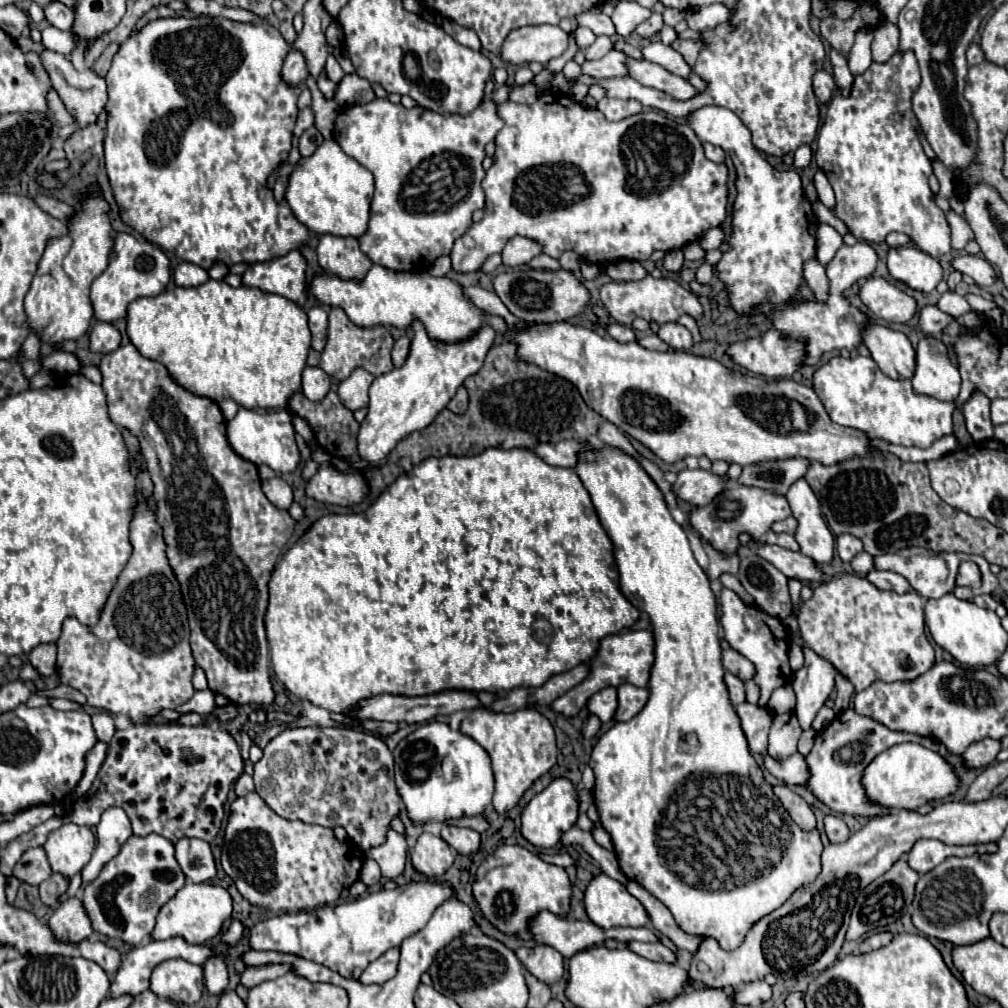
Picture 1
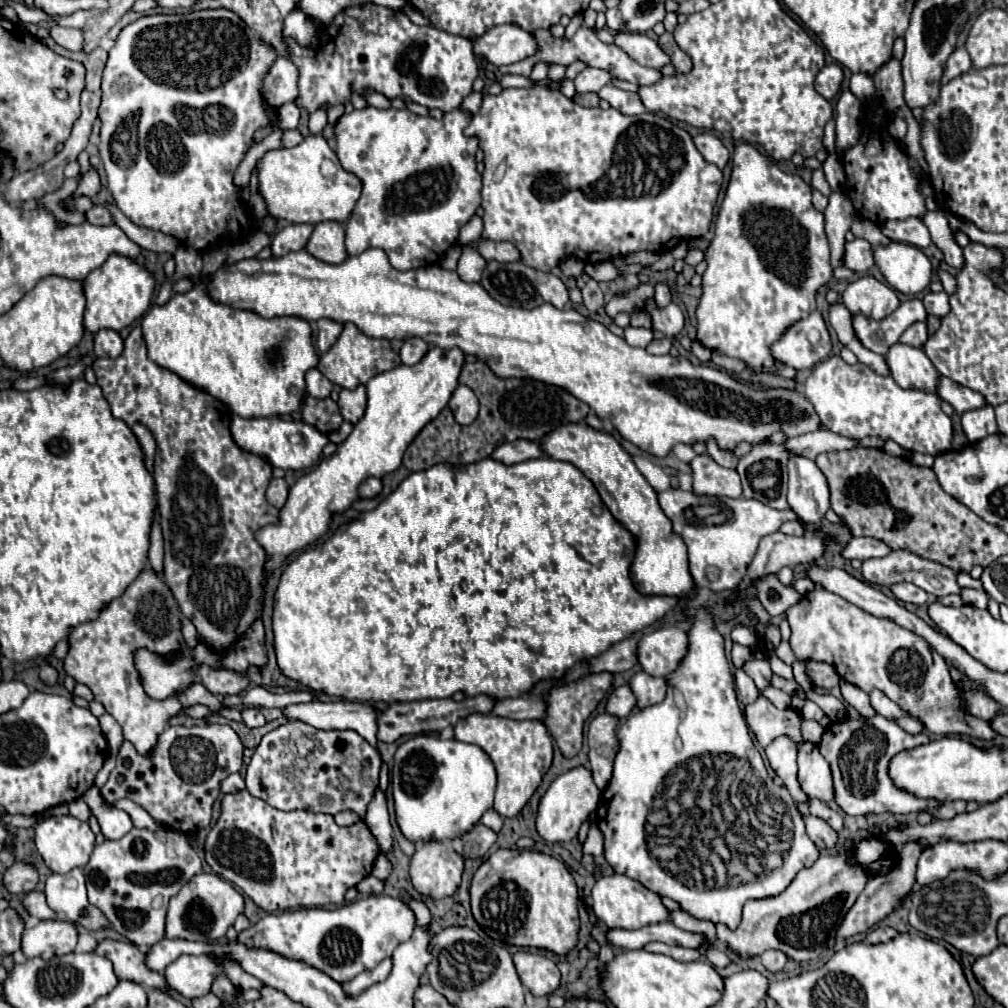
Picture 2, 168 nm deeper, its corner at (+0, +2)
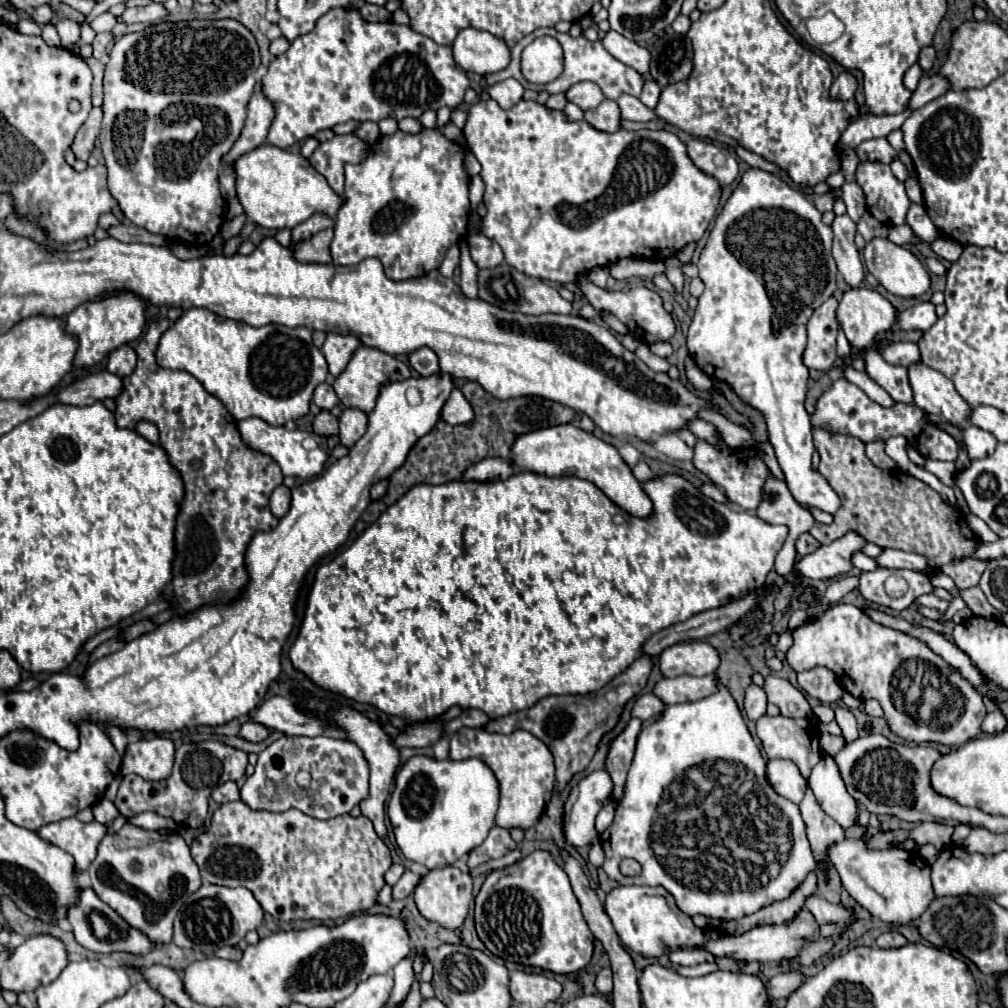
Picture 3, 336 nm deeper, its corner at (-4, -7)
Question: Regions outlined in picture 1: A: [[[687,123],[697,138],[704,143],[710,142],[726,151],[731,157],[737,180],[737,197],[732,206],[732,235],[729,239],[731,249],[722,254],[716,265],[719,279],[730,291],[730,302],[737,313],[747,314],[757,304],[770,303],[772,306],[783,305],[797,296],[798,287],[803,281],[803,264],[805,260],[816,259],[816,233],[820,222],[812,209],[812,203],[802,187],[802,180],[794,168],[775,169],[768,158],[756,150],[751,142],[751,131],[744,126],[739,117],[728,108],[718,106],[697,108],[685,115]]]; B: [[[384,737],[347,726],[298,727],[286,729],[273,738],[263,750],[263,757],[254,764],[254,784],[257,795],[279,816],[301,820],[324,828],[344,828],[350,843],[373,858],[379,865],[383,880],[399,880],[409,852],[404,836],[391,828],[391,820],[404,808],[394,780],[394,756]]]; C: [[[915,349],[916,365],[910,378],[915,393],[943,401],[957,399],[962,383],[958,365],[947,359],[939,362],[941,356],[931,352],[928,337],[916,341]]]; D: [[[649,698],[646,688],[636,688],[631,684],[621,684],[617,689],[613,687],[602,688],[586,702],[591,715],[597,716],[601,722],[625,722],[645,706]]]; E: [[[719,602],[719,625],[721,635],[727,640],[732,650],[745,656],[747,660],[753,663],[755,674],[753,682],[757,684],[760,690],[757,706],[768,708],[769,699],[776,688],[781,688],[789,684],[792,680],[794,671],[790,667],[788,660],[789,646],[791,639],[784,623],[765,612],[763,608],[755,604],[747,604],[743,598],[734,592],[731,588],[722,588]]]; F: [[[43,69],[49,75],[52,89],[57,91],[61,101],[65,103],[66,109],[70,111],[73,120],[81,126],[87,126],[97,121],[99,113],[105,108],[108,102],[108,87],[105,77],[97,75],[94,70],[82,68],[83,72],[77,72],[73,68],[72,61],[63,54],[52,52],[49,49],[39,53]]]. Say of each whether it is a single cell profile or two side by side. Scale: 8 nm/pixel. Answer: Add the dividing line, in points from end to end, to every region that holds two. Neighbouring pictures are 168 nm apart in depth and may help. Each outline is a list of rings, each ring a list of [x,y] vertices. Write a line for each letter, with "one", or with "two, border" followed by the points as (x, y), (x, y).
A: one
B: two, border (392, 829), (385, 834), (385, 840), (382, 844), (371, 847), (366, 853)
C: one
D: two, border (617, 689), (617, 703), (612, 719)
E: one
F: one

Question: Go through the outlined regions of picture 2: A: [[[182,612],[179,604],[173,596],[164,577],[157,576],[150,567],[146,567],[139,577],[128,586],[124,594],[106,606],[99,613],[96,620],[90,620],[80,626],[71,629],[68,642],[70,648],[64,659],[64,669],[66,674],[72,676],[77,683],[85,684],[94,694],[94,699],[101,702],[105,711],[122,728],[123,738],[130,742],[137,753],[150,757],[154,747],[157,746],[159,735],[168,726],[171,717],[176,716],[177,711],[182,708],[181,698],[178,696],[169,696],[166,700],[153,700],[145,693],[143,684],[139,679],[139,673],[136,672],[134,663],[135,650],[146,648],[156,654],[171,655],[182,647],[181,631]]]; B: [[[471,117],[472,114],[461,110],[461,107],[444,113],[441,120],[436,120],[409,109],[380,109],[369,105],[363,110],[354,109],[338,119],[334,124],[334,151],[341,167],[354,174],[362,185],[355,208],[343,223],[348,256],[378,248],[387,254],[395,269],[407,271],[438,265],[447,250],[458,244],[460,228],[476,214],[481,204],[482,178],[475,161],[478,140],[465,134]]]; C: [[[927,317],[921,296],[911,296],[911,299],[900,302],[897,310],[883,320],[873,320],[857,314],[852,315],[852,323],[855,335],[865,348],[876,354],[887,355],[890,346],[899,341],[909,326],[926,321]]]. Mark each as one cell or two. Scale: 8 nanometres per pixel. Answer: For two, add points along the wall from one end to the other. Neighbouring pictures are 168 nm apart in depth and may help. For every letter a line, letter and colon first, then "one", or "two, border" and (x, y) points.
A: one
B: one
C: one

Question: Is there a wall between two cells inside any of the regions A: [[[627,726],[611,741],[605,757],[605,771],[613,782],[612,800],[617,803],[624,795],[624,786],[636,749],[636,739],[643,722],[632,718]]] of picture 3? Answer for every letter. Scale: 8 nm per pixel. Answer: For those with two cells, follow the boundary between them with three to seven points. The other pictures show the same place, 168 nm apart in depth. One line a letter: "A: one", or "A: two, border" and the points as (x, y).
A: one

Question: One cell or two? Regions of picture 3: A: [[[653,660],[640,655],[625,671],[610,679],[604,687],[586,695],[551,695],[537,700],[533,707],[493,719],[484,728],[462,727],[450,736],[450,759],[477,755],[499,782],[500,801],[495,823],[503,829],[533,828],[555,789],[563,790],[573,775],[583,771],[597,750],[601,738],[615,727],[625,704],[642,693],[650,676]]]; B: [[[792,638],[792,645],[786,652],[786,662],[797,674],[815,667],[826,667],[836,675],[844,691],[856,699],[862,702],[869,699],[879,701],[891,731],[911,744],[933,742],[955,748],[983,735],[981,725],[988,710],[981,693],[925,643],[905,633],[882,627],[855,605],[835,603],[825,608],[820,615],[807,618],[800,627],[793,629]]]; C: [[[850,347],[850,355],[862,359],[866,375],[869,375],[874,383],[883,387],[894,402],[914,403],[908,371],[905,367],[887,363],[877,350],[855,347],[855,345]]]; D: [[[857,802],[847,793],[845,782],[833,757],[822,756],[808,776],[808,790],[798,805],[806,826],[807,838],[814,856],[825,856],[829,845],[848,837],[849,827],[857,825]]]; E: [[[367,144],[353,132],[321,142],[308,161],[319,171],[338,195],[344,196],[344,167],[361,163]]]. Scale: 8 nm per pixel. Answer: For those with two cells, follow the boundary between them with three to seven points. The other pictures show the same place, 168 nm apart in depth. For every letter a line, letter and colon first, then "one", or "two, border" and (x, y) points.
A: two, border (484, 727), (504, 733), (523, 728), (534, 734), (550, 750), (557, 788)
B: one
C: one
D: two, border (808, 790), (812, 792), (816, 802), (847, 831)
E: one

